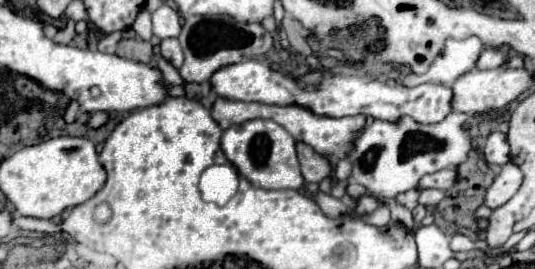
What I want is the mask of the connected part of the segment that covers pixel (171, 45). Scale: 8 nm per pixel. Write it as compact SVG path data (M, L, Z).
M162 39L160 43L160 53L166 61L170 61L176 69L182 67L182 61L184 61L184 53L182 53L182 47L178 43L178 39Z

